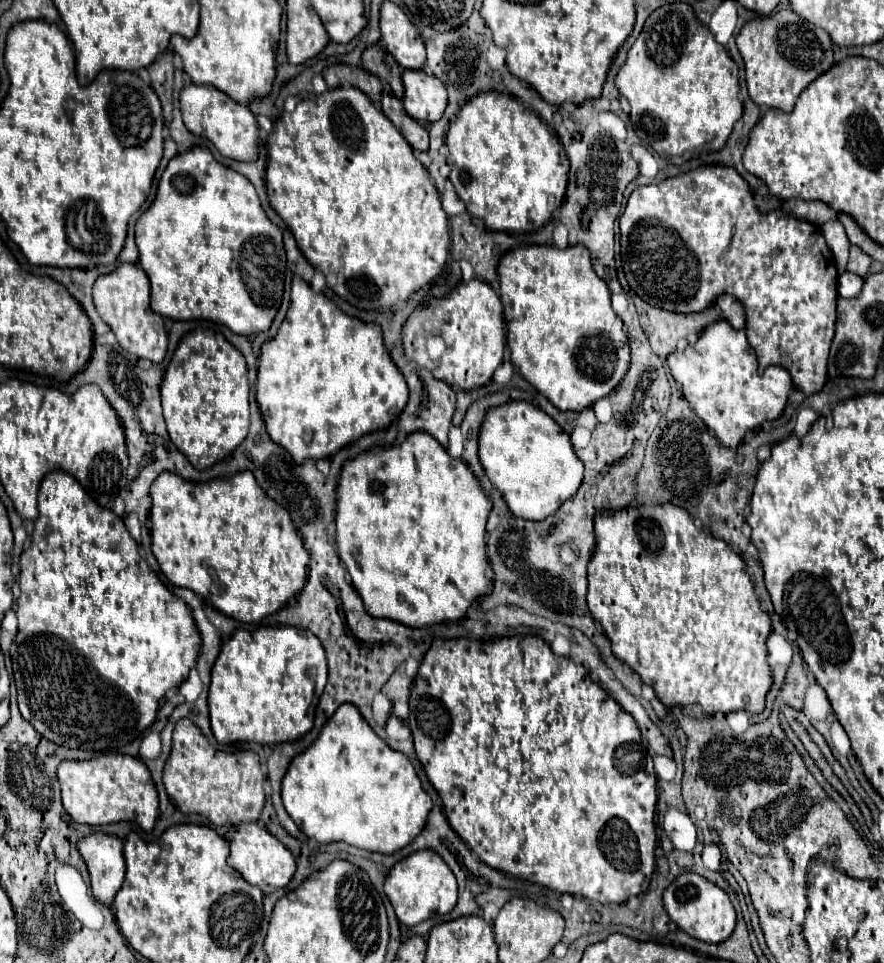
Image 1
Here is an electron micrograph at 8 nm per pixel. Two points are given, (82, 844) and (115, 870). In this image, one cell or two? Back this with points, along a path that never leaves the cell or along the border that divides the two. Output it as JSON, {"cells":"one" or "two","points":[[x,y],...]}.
{"cells":"one","points":[[116,867]]}

